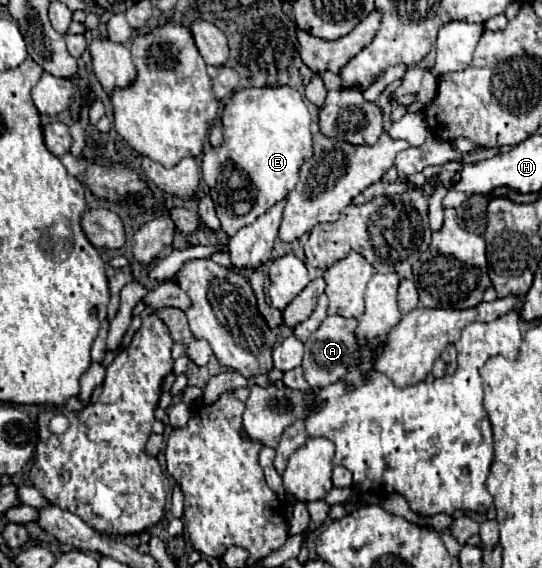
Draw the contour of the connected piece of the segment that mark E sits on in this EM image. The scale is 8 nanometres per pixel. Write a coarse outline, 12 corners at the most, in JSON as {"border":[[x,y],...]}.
{"border":[[252,87],[202,159],[222,231],[254,223],[312,157],[292,87]]}

